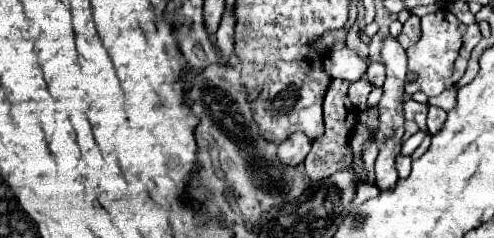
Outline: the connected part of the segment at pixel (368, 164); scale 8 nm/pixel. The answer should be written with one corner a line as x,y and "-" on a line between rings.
369,144
369,146
365,148
363,164
365,164
365,168
367,168
367,174
369,174
369,182
371,182
371,184
375,182
375,170
373,170
373,162
375,162
375,158
377,158
377,154
379,154
379,150
377,150
377,146
375,146
375,144

